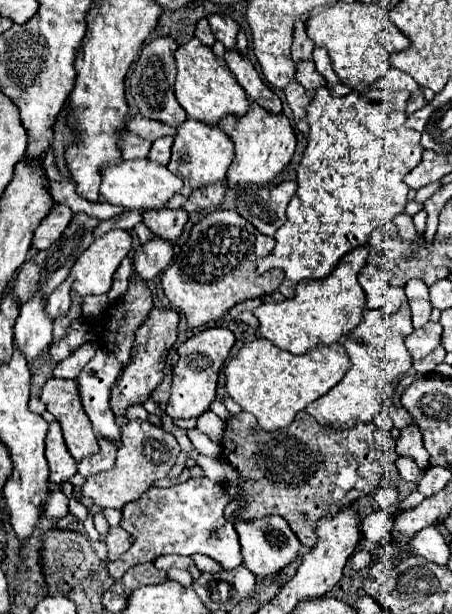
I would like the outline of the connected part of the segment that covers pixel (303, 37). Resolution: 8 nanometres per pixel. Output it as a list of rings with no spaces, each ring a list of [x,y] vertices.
[[[298,19],[294,25],[294,41],[292,41],[292,57],[298,63],[300,59],[312,59],[312,51],[314,51],[314,43],[310,41],[310,37],[304,31],[304,21]]]

